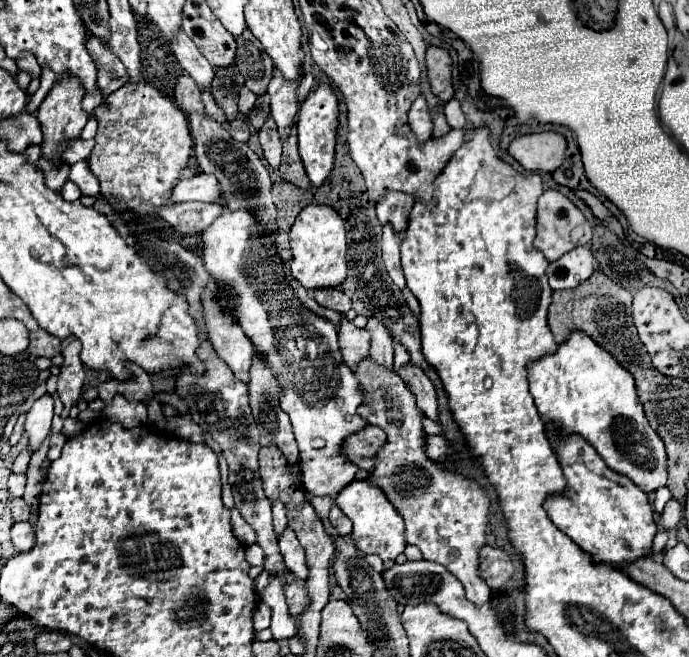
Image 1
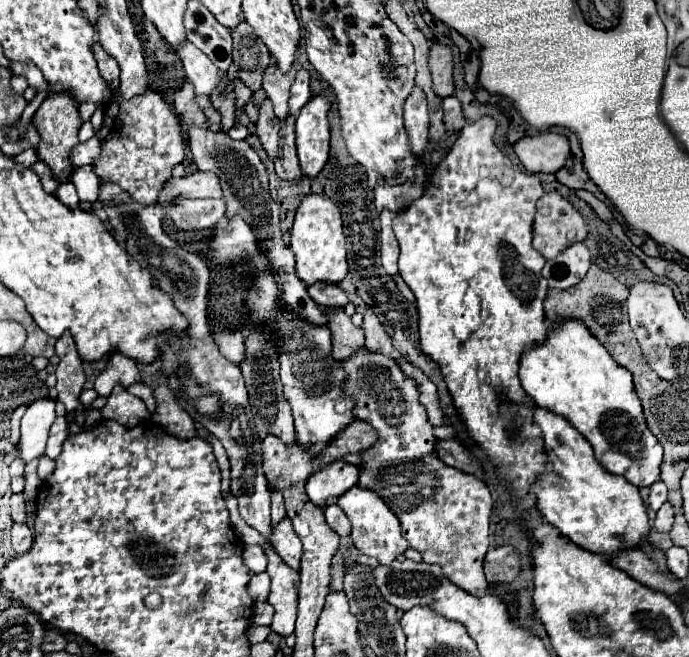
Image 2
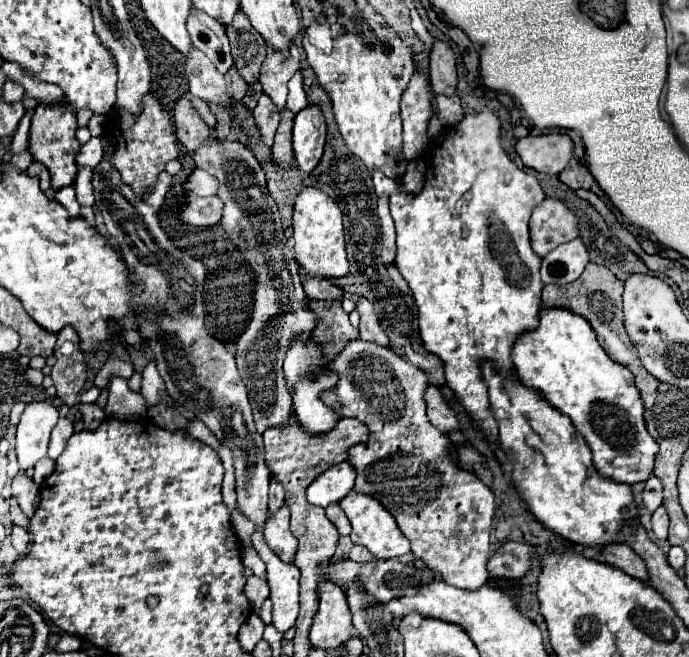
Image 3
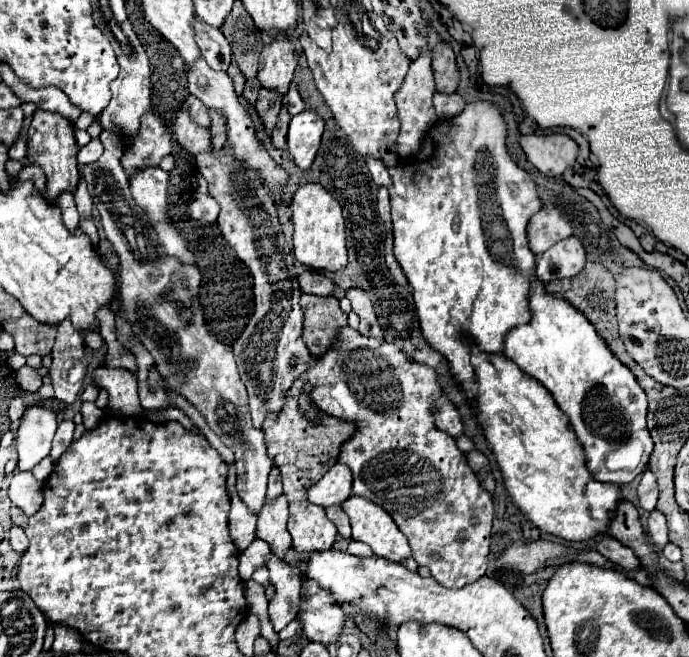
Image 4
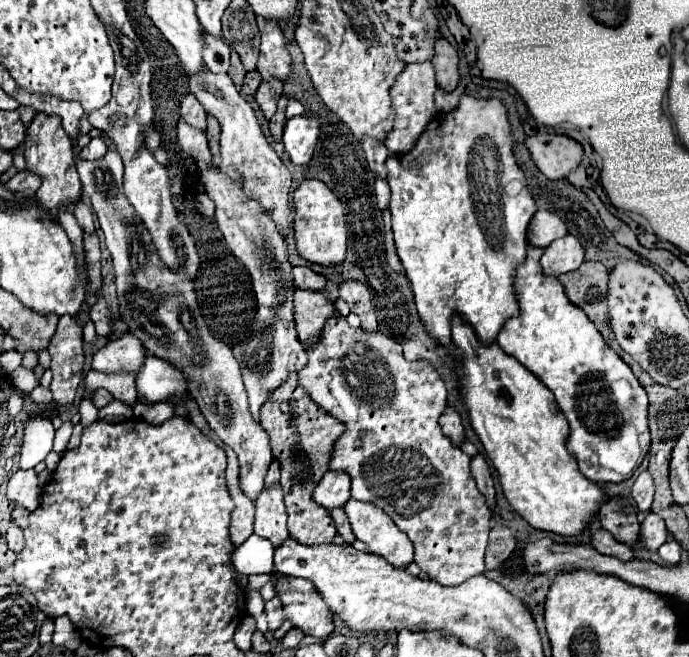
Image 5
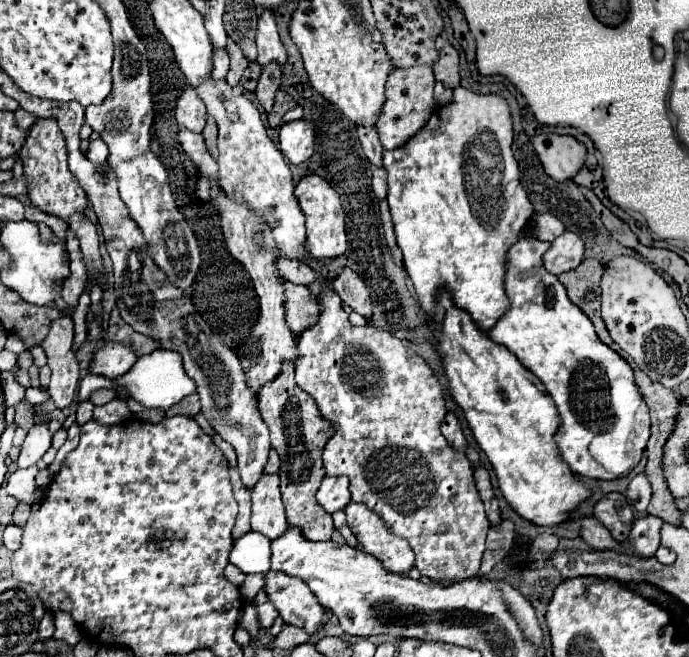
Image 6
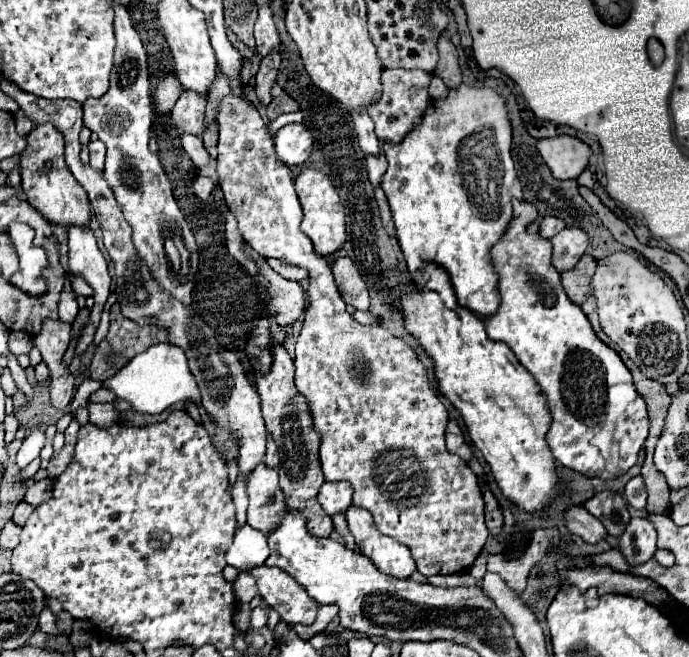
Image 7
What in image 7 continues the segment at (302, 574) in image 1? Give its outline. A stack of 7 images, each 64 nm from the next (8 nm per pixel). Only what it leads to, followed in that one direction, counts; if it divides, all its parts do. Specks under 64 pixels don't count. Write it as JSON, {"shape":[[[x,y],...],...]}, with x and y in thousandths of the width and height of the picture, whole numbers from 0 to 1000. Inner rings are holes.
{"shape":[[[383,706],[357,728],[360,740],[360,798],[383,813],[401,807],[409,795],[409,779],[415,776],[412,752],[403,740],[403,718],[386,712]]]}

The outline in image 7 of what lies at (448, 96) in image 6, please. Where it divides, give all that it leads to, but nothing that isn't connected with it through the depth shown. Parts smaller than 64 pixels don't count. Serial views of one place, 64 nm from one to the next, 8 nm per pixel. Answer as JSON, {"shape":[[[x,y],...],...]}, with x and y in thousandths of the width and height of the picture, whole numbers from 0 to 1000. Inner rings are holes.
{"shape":[[[627,116],[627,128],[624,128],[624,146],[630,152],[642,152],[650,146],[650,134],[644,131],[644,125],[636,116]]]}

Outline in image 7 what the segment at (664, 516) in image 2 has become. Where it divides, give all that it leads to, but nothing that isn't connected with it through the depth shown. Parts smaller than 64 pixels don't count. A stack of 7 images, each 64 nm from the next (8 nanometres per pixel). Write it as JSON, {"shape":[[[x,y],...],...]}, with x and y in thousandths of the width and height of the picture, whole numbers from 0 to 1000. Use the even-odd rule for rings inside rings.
{"shape":[[[917,788],[900,816],[900,840],[914,858],[932,858],[952,840],[952,804],[940,788]]]}

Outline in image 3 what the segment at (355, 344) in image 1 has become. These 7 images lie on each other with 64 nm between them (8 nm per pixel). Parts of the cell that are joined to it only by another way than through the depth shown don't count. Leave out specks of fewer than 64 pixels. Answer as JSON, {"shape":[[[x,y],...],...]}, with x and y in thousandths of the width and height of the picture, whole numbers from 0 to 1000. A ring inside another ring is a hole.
{"shape":[[[450,457],[450,469],[462,478],[462,496],[453,511],[467,521],[473,548],[485,548],[508,518],[520,514],[520,499],[514,499],[505,487],[505,478],[496,472],[493,460],[456,460]]]}

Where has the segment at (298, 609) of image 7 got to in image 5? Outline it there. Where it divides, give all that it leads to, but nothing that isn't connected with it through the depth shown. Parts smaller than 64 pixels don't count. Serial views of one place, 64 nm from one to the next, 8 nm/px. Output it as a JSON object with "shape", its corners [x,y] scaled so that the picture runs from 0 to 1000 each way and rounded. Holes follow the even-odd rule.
{"shape":[[[398,883],[401,904],[412,916],[412,935],[441,965],[473,974],[485,962],[485,935],[450,883]]]}

